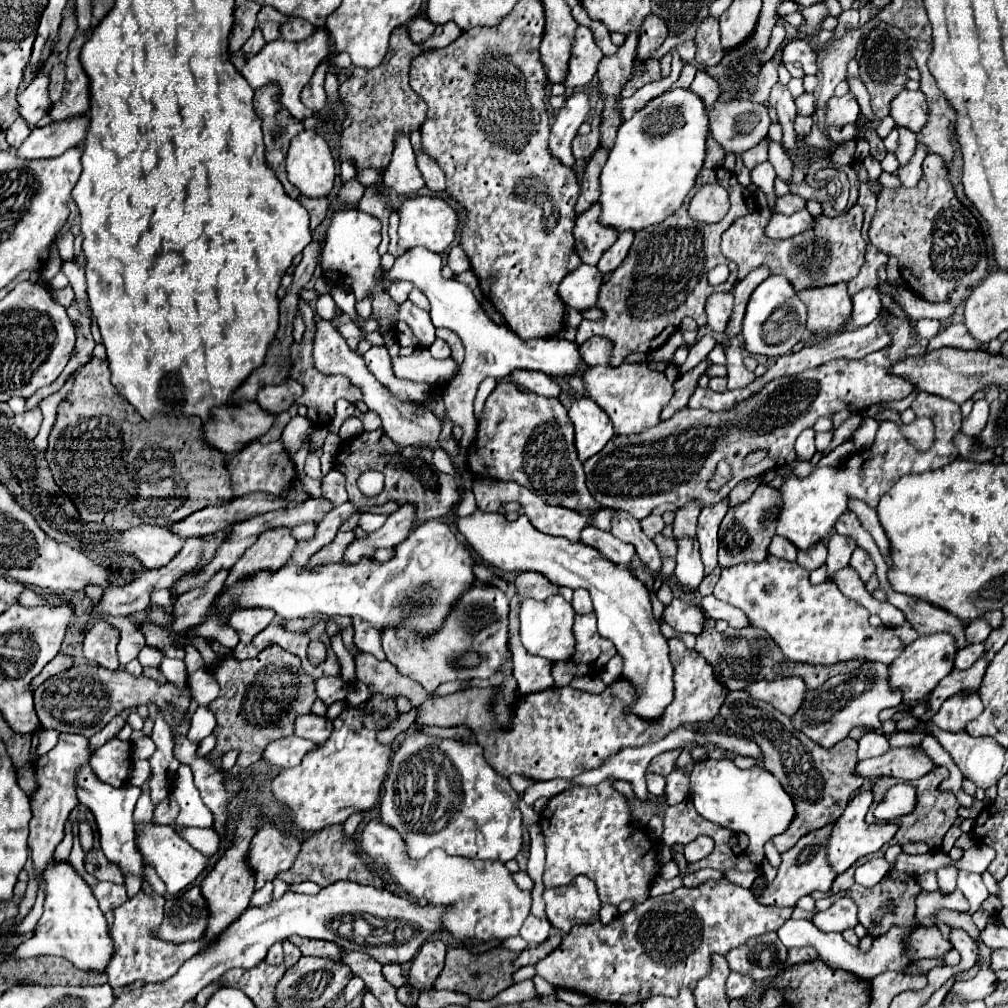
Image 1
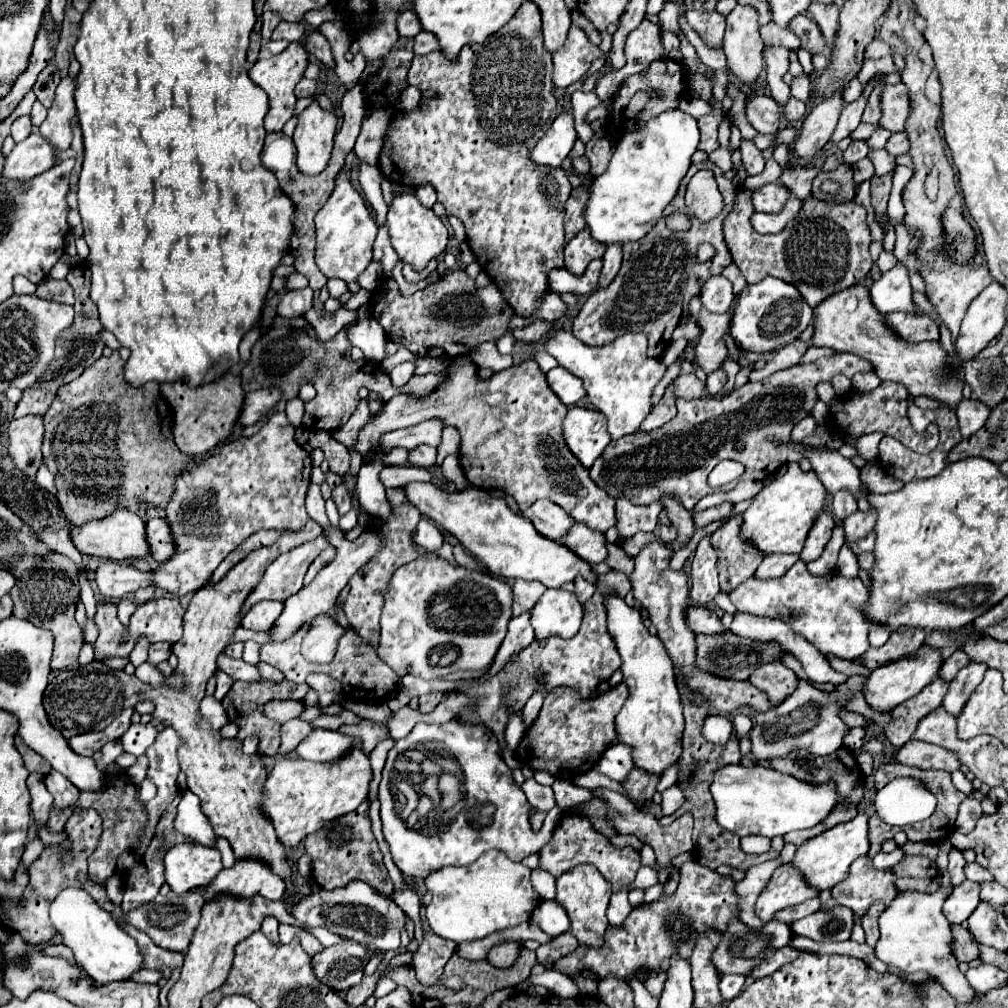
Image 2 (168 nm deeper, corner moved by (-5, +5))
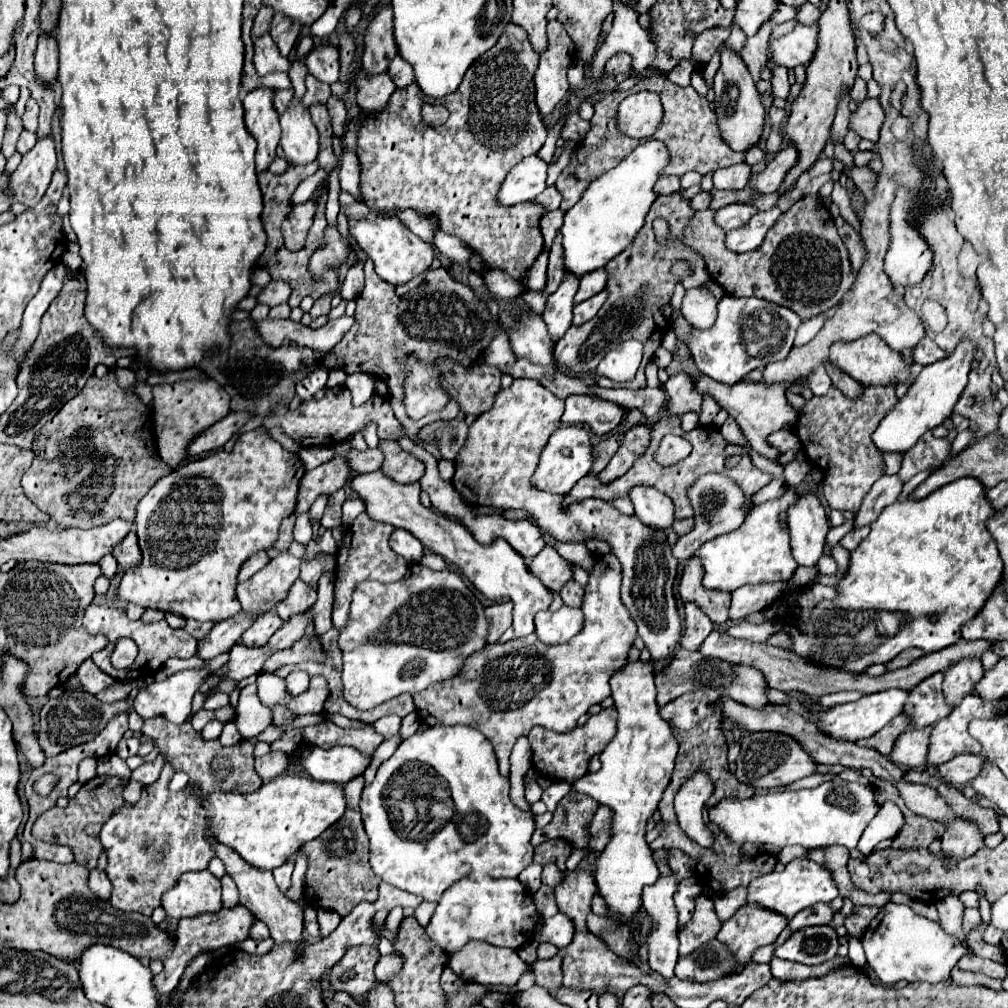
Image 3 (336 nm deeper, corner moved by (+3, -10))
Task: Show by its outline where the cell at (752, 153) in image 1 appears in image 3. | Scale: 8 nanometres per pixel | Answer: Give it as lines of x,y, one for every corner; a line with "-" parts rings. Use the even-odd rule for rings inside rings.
733,164
727,168
719,168
713,174
713,186
719,190
739,190
745,188
749,174
751,174
751,166
747,164

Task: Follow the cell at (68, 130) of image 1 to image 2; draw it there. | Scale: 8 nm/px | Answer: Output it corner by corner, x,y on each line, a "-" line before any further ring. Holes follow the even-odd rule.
31,133
25,141
17,143
13,151
5,157
3,175
9,179
27,179
47,171
55,163
55,149
39,137
39,133

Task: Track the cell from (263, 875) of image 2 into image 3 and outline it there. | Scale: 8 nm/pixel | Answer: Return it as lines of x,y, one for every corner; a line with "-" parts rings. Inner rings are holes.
243,906
239,908
223,908
223,912
219,912
219,916
197,916
195,920
179,920
177,928
175,928
175,944
171,954
163,960
163,970
161,974
155,976
155,986
159,988
159,994
169,994
177,984
179,984
179,976
183,976
187,964
203,954
203,952
211,952
223,946
231,946
235,942
245,940
247,928
255,922
255,916
251,916
251,912
247,912

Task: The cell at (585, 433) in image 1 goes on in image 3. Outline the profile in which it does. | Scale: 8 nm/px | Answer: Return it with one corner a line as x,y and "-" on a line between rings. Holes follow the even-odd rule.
561,426
547,442
547,446
541,452
541,460
539,466
535,470
535,474
531,476
531,484
537,490
545,490
545,492
553,492
553,494
565,494
569,492
585,474
589,474
593,464
593,456
591,456
591,440
585,428
579,426
-
567,448
571,454
563,456
561,450

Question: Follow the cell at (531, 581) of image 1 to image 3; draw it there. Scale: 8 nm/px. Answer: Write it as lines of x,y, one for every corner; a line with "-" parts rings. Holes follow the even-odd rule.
499,602
489,608
485,608
485,616
489,620
489,634
487,644
495,644
501,634
511,626
513,622
513,604
511,602

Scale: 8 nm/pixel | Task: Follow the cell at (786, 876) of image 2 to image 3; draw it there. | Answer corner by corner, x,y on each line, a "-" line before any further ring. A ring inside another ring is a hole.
739,908
735,916
721,926
717,940
735,956
737,968
743,968
751,962
753,952
761,946
773,944
785,926
787,922
783,922
783,916
775,916
773,912

